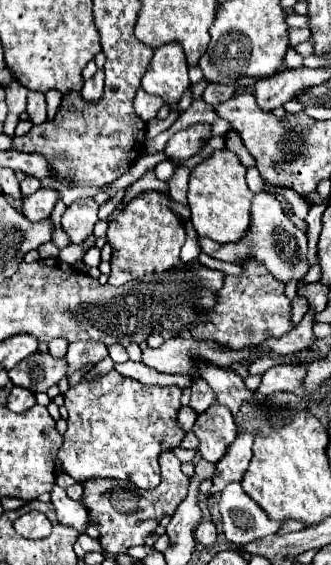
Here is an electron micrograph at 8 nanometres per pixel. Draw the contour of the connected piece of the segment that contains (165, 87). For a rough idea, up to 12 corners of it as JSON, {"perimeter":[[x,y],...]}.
{"perimeter":[[182,45],[158,47],[142,89],[176,105],[188,87]]}

